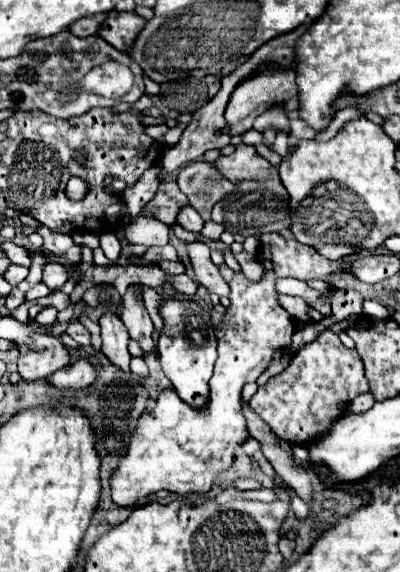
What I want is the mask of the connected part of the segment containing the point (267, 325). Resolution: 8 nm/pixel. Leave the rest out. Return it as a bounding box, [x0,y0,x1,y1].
[110,233,350,507]

